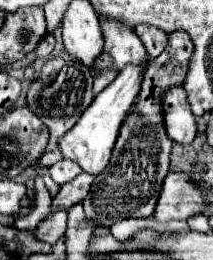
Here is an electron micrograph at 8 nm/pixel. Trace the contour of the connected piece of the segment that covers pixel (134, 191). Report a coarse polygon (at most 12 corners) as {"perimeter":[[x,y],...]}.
{"perimeter":[[193,44],[149,62],[85,214],[149,218],[169,172],[161,94],[181,86]]}

